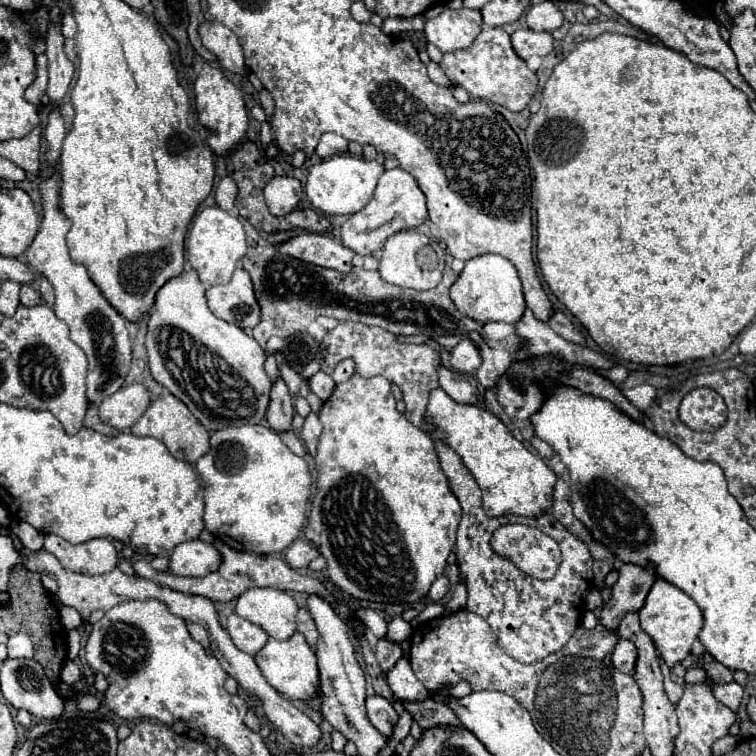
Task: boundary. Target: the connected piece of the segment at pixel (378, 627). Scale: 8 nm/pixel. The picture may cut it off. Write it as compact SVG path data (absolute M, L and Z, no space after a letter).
M355 609L353 615L357 619L361 619L361 623L365 623L365 627L371 629L377 637L383 637L387 633L387 621L381 613L377 613L373 609Z

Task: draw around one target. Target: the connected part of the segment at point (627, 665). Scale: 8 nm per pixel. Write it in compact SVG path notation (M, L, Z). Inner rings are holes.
M619 639L611 661L613 661L615 669L619 669L621 673L633 675L635 663L637 663L637 647L633 647L633 643L629 639Z

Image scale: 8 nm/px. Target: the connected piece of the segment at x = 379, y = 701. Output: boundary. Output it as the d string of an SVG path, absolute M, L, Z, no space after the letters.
M381 695L367 697L367 715L369 715L369 721L373 723L373 727L377 727L377 731L381 731L381 735L385 735L385 737L391 735L393 725L397 721L397 713L385 697L381 697Z

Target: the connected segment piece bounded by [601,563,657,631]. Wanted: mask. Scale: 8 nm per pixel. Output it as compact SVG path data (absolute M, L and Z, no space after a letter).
M625 563L617 569L617 573L619 577L611 587L611 599L603 605L601 611L601 623L613 631L619 627L623 615L629 611L639 611L645 605L645 599L657 581L653 563L649 563L649 567Z

